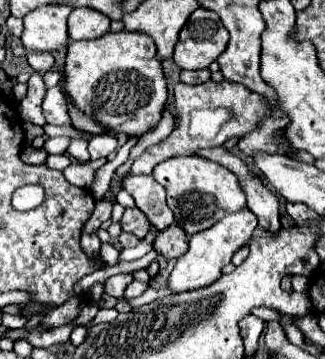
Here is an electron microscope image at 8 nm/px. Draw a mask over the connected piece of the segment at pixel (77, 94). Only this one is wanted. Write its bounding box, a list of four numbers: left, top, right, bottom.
[62,32,168,136]

